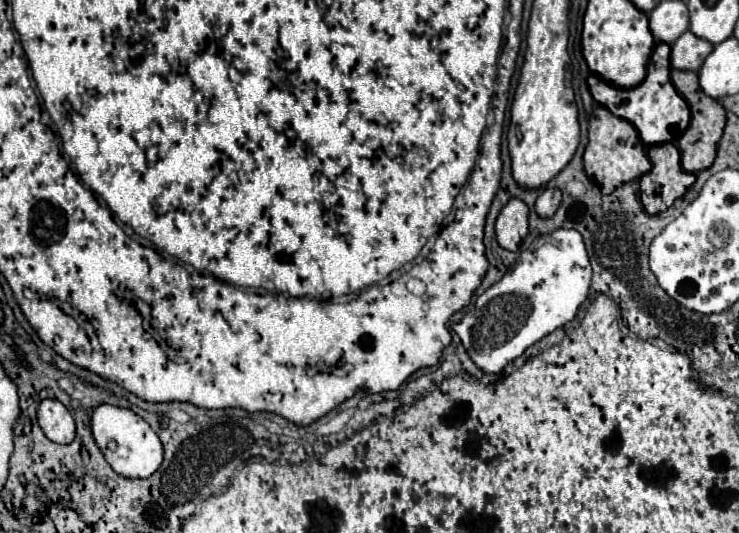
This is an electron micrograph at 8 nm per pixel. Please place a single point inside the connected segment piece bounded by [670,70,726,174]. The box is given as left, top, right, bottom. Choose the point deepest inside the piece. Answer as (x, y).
(697, 146)

